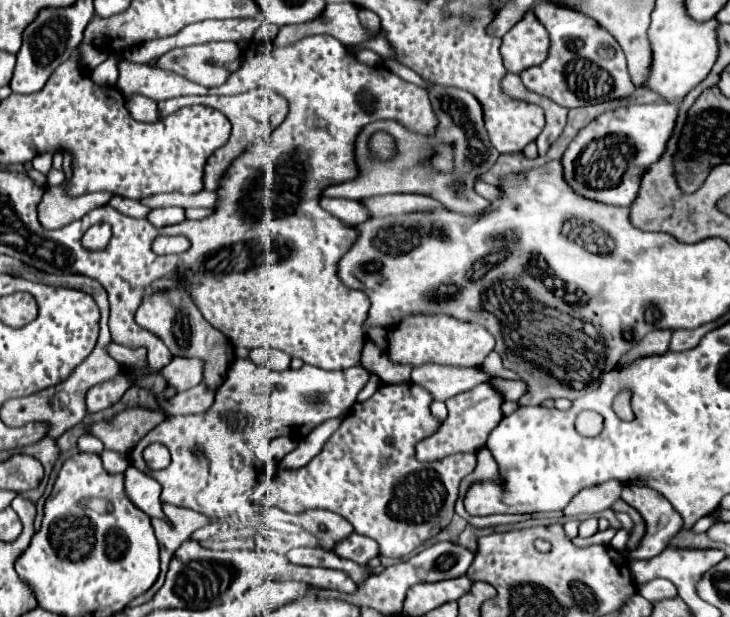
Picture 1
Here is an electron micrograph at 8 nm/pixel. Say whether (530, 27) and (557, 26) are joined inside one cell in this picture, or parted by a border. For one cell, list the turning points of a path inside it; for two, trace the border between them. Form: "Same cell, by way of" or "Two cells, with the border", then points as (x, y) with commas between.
Two cells, with the border (520, 75), (528, 68), (544, 62), (548, 57), (550, 47), (548, 31), (544, 28), (543, 23), (538, 20), (532, 8)

